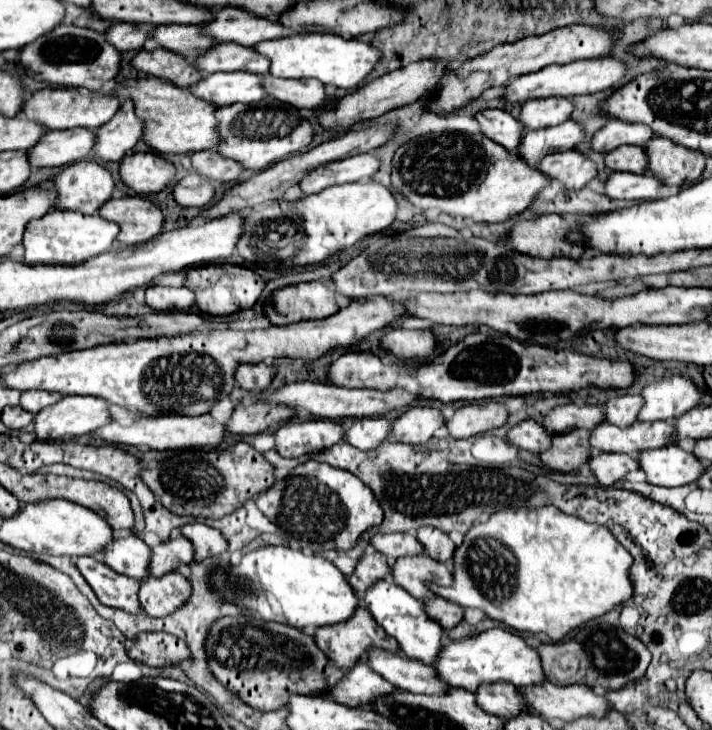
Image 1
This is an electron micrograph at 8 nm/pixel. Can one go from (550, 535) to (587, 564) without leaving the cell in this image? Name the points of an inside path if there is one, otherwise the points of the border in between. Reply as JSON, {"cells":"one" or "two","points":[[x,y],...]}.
{"cells":"one","points":[[576,536]]}

